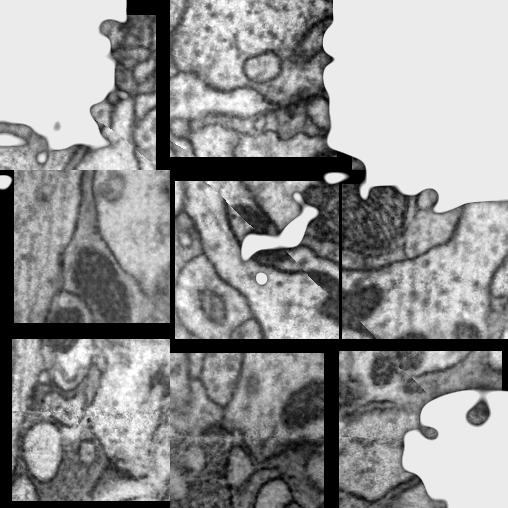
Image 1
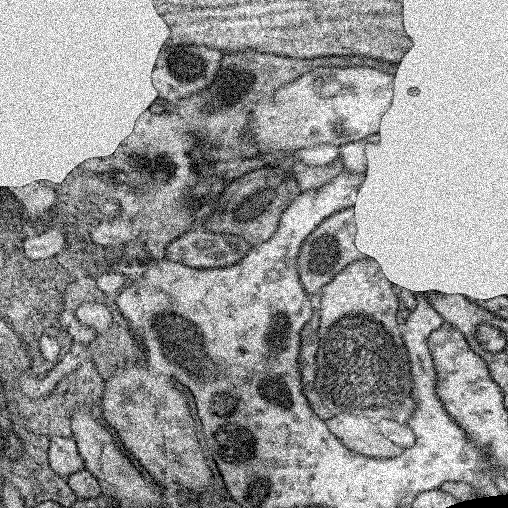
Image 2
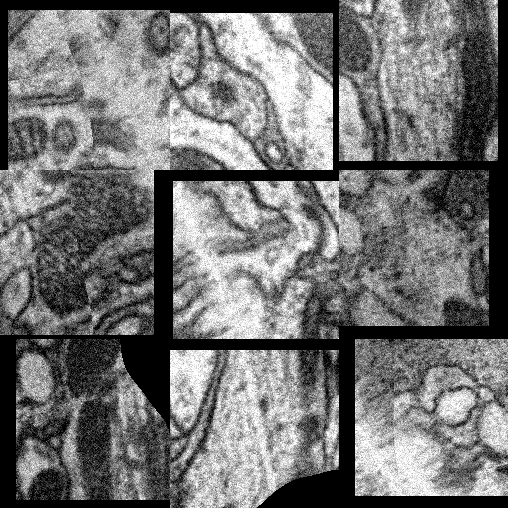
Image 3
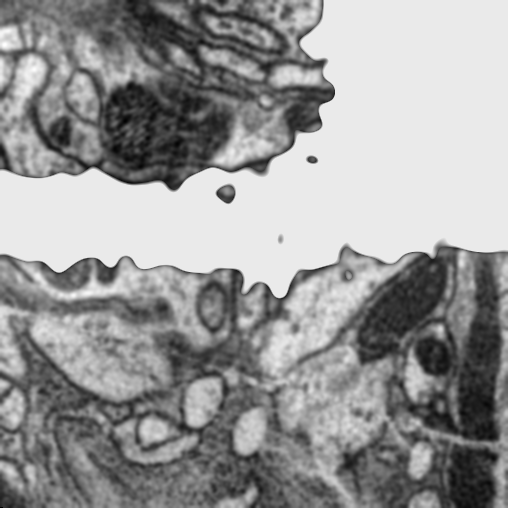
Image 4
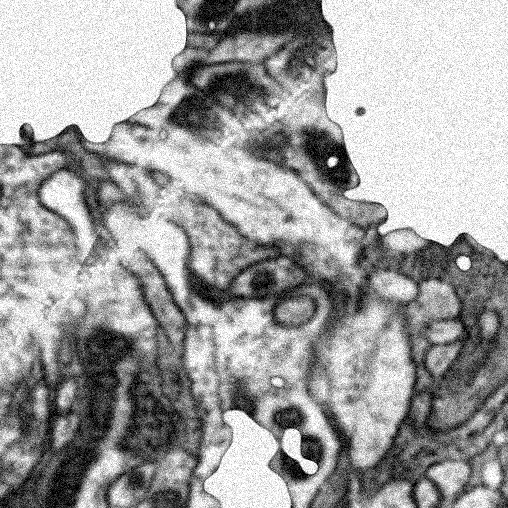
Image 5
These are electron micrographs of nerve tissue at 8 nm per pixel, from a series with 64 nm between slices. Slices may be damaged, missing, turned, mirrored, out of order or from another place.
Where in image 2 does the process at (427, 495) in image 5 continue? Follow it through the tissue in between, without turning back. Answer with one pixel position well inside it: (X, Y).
(86, 487)

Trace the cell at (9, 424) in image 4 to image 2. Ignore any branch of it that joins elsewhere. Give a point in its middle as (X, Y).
(65, 461)

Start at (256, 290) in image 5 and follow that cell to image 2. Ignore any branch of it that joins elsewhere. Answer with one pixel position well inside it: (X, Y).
(198, 249)

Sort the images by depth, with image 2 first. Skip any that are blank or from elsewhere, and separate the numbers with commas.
2, 1, 3, 4, 5

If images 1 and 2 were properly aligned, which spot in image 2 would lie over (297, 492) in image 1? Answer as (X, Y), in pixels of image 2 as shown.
(94, 346)

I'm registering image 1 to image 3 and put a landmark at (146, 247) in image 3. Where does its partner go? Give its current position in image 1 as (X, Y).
(303, 132)

